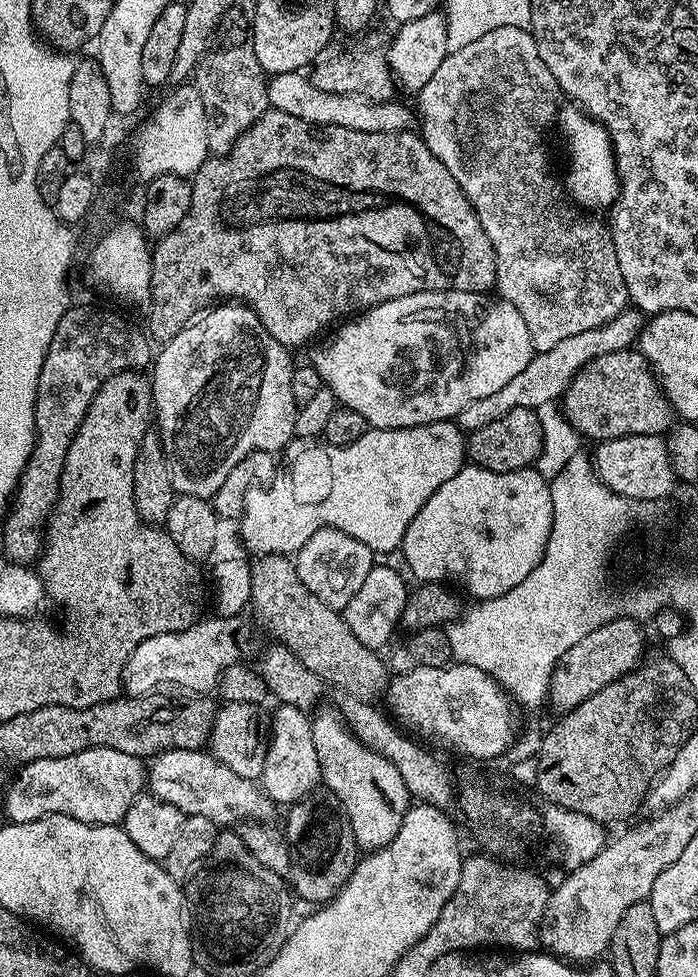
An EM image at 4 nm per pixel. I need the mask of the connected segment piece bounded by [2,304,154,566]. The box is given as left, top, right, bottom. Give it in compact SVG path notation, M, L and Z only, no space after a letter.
M80 304L77 308L76 305L69 307L64 313L62 322L58 322L58 330L54 330L50 350L46 352L46 358L42 364L42 374L38 376L36 409L34 410L36 444L32 447L20 485L16 487L16 494L12 497L11 505L6 513L8 521L4 524L2 552L9 560L28 566L39 557L44 547L43 531L48 523L48 515L52 513L52 507L56 504L60 493L60 475L66 462L66 452L70 450L70 442L78 426L82 426L82 418L86 418L86 410L90 402L94 402L94 394L98 394L104 381L114 374L144 370L153 363L153 341L141 329L140 332L130 321L123 320L118 313L107 312L104 308L91 308L88 304Z

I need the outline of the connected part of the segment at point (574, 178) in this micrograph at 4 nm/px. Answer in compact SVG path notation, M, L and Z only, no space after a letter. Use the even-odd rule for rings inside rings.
M568 107L558 116L558 128L564 131L564 136L568 139L568 156L572 159L572 169L568 172L568 180L566 179L566 191L573 201L586 210L611 209L620 193L620 176L616 172L616 153L612 151L612 138L599 120L593 120L579 107Z

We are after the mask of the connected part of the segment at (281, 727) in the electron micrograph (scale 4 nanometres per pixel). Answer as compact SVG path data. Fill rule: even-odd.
M280 704L277 709L276 717L270 720L268 753L264 759L259 783L273 805L291 806L303 796L317 791L321 783L320 767L318 754L314 750L314 734L309 713L303 708L295 708L289 704Z

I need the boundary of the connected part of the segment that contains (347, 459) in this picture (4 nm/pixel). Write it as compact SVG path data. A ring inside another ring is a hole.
M439 420L438 422L430 422L422 426L410 426L409 428L369 428L366 434L362 434L362 438L358 438L358 442L350 442L346 446L327 442L293 442L288 445L286 455L288 455L288 461L285 464L283 461L282 467L277 471L271 484L267 487L255 488L246 496L244 513L240 515L238 521L240 536L244 539L245 546L250 551L256 552L257 557L288 556L299 552L302 546L306 546L308 539L318 529L337 528L346 534L350 534L350 538L358 538L358 542L366 545L373 554L383 554L395 552L403 545L408 523L412 521L414 514L418 514L418 510L422 510L422 506L426 506L430 494L434 494L434 490L438 490L438 486L442 486L442 482L450 482L450 478L454 478L454 474L458 474L458 470L465 467L466 433L456 420Z

